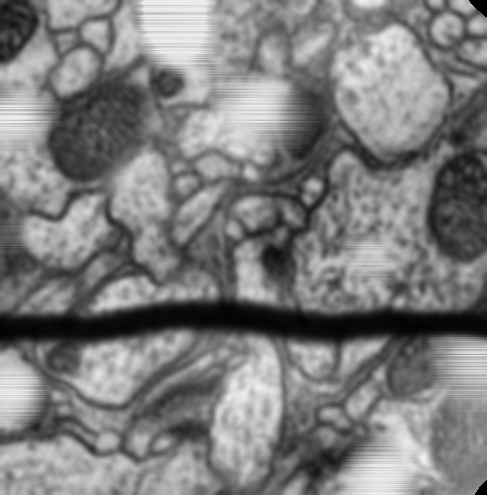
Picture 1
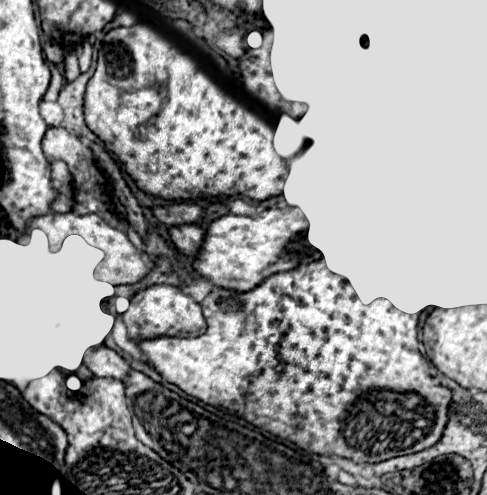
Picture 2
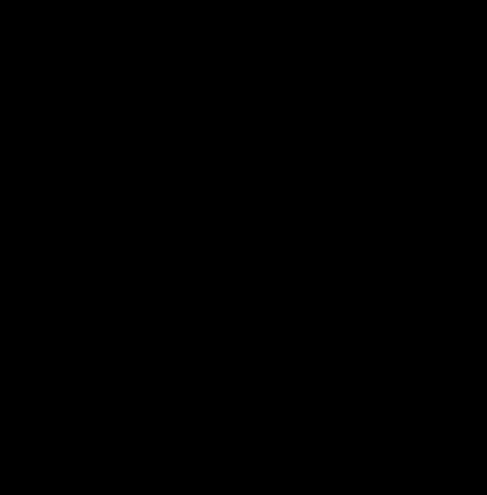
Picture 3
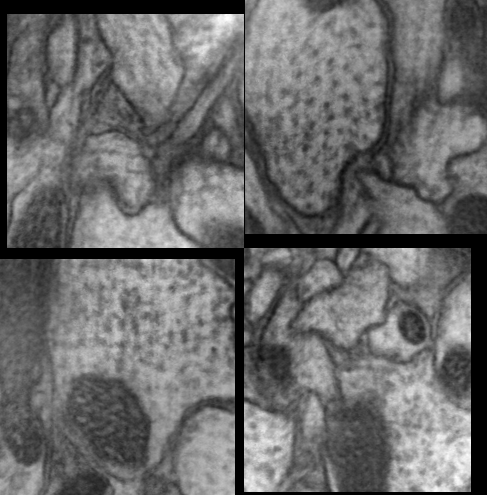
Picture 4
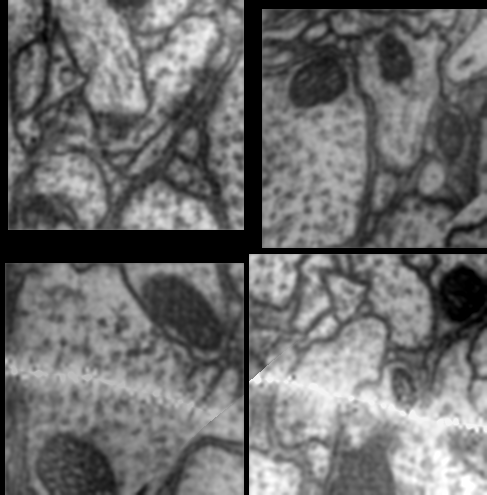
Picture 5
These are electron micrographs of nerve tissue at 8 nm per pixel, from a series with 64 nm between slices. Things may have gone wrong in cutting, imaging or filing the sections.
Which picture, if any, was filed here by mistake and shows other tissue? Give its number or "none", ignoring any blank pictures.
none

